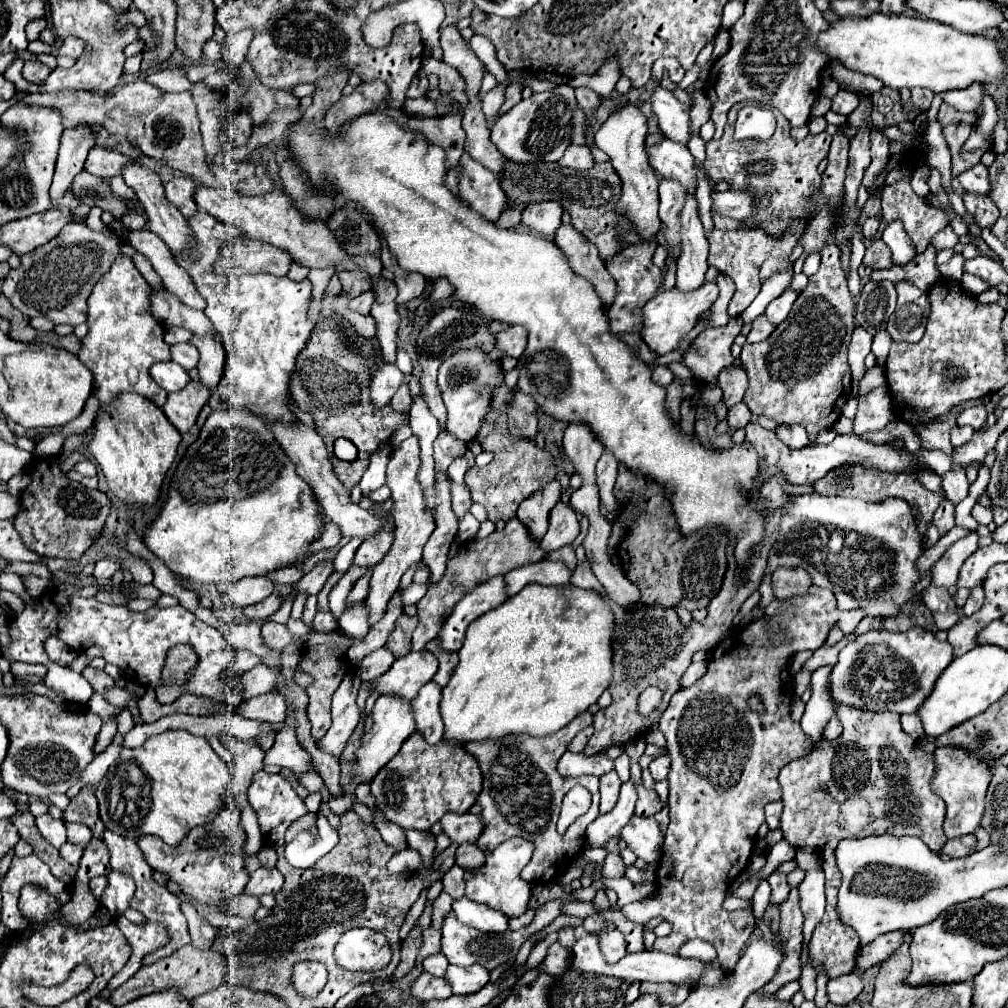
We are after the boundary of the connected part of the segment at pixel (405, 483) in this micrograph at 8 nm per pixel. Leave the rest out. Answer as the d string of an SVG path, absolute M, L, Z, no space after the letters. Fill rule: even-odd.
M410 436L396 450L392 450L388 470L386 470L386 480L388 480L386 484L390 486L392 500L394 500L390 516L392 516L392 520L396 524L396 530L394 530L394 544L392 544L388 556L380 564L376 564L372 568L370 590L368 590L368 596L366 596L370 626L374 626L376 622L382 620L382 616L386 614L386 606L388 606L390 598L398 590L402 574L416 560L420 560L422 548L428 542L430 534L434 532L434 516L428 514L428 506L424 506L424 490L422 490L422 486L418 482L418 468L420 468L420 446L416 442L416 436Z

